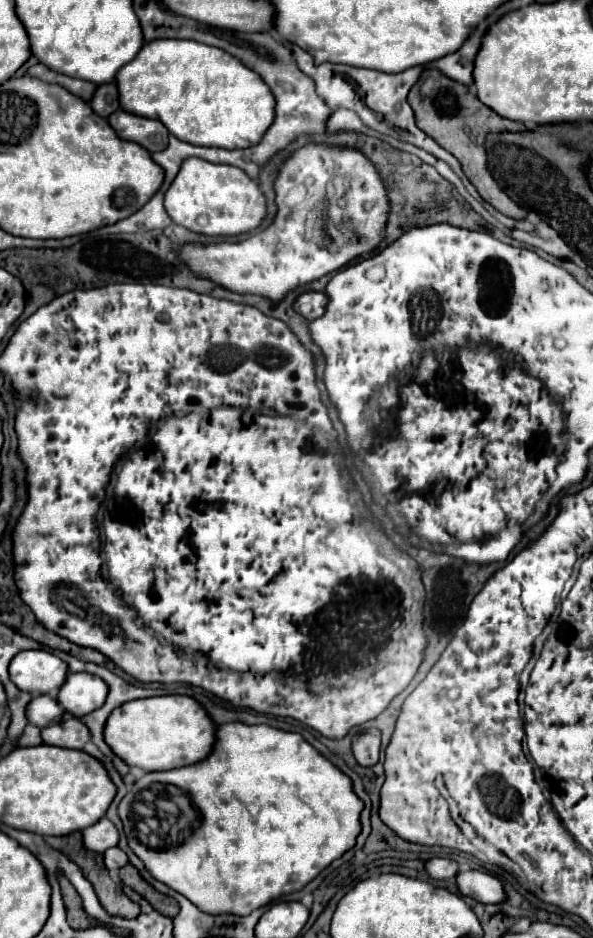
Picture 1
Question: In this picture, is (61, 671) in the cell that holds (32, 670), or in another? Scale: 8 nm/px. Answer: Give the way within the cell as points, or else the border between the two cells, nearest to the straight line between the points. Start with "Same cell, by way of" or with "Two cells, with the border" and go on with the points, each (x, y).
Same cell, by way of (48, 675)

